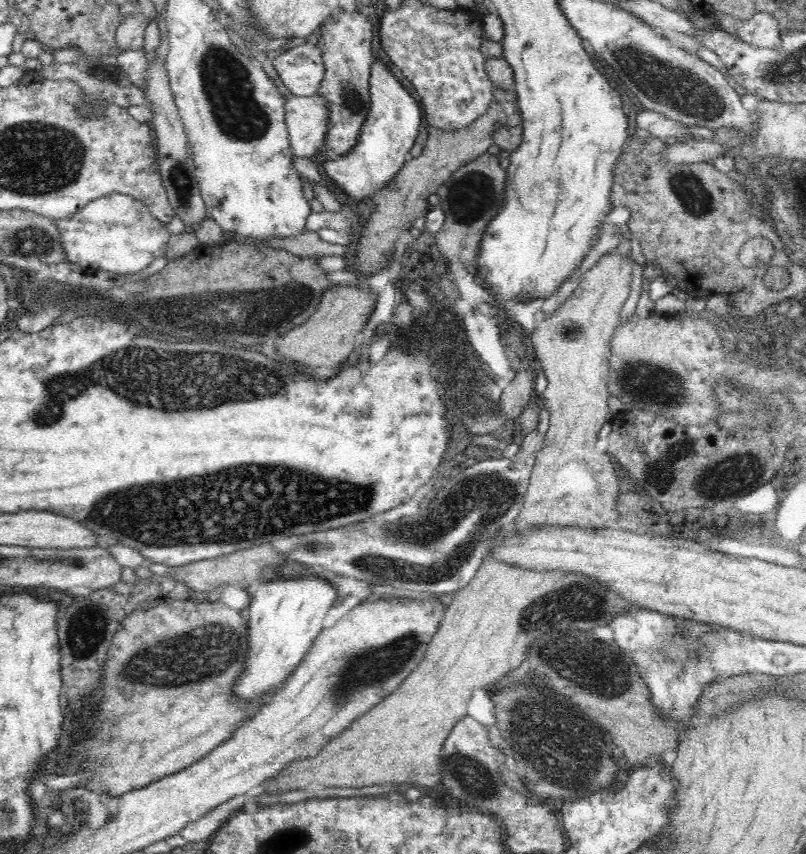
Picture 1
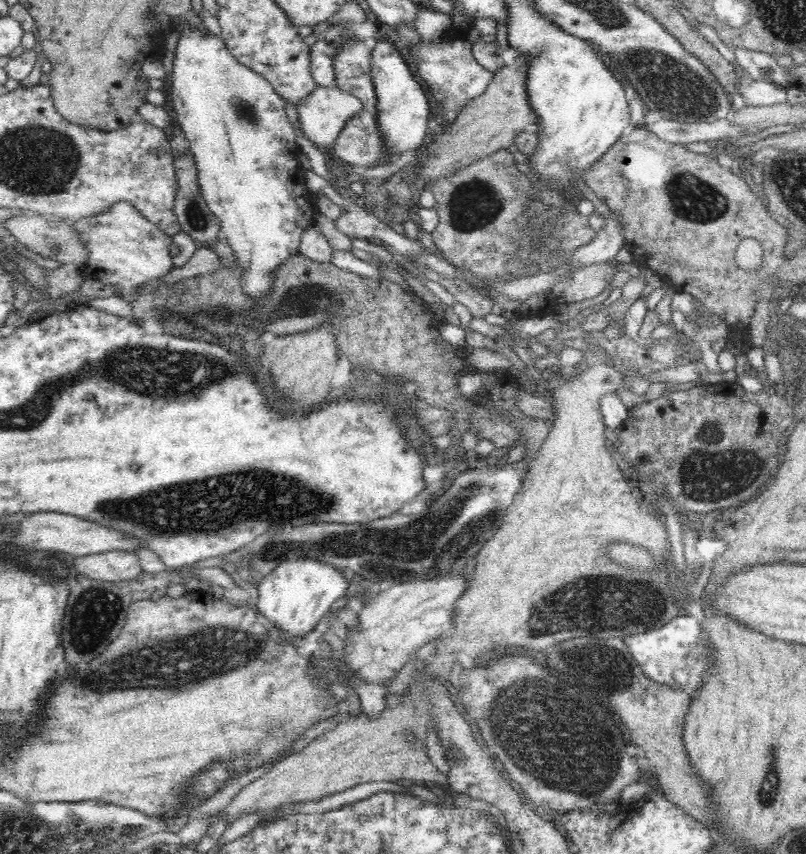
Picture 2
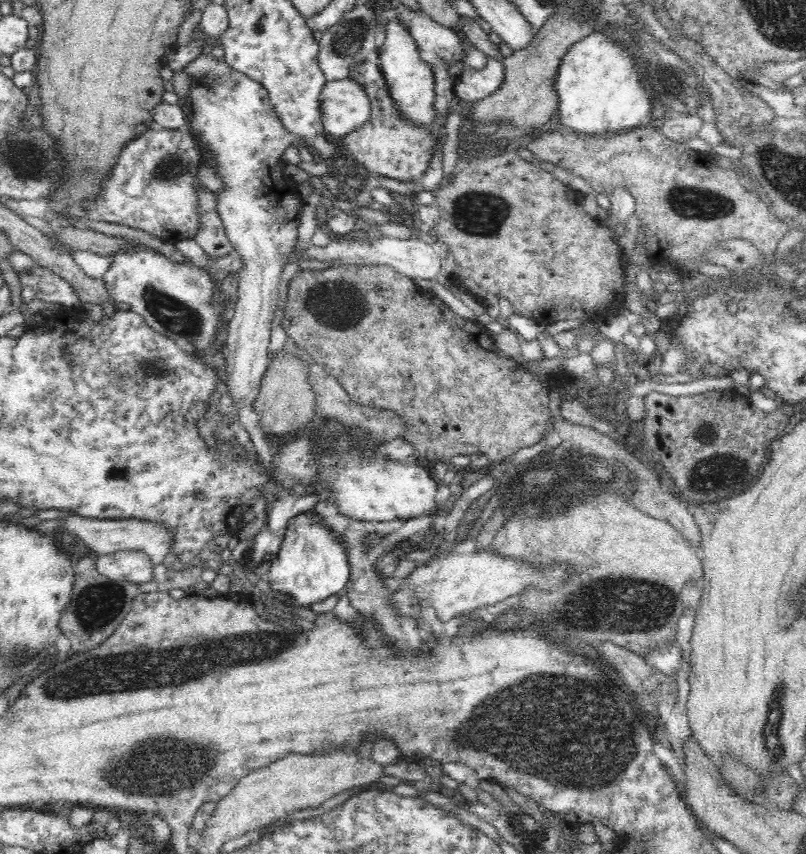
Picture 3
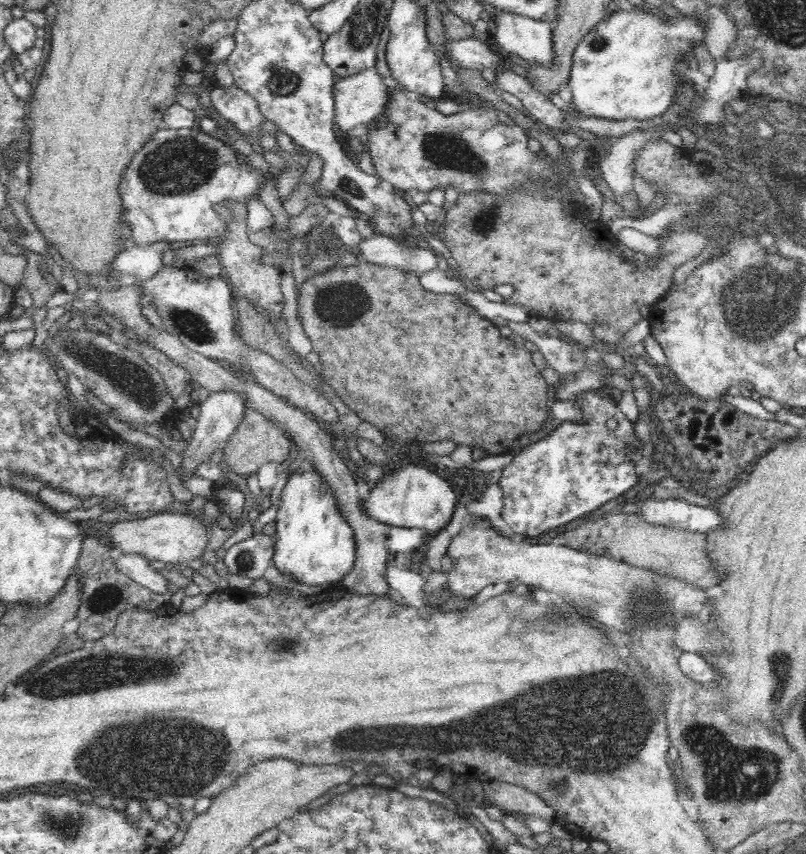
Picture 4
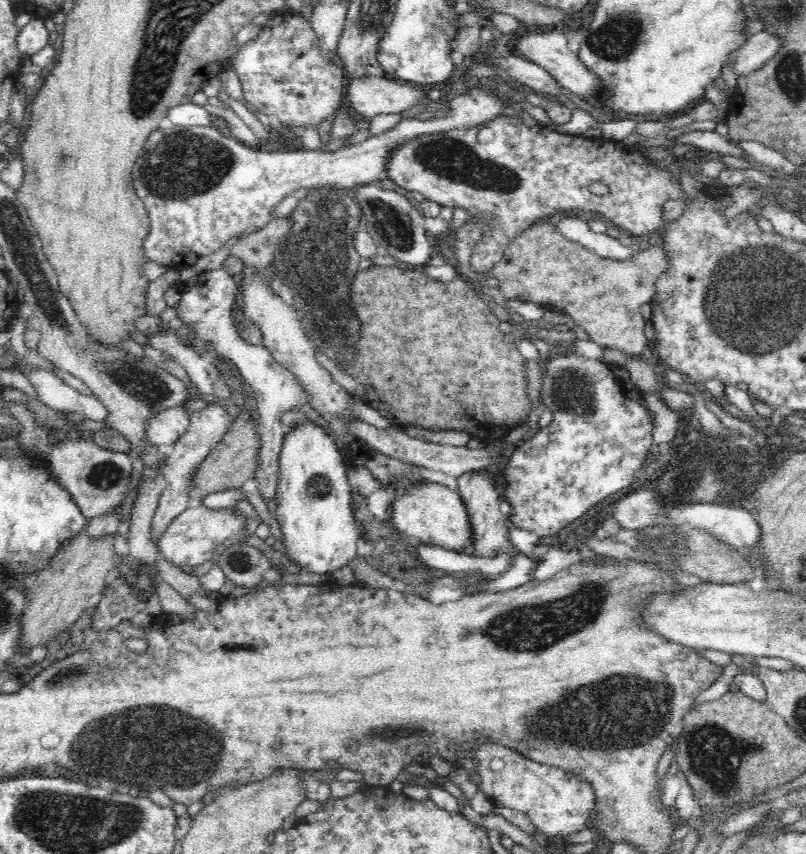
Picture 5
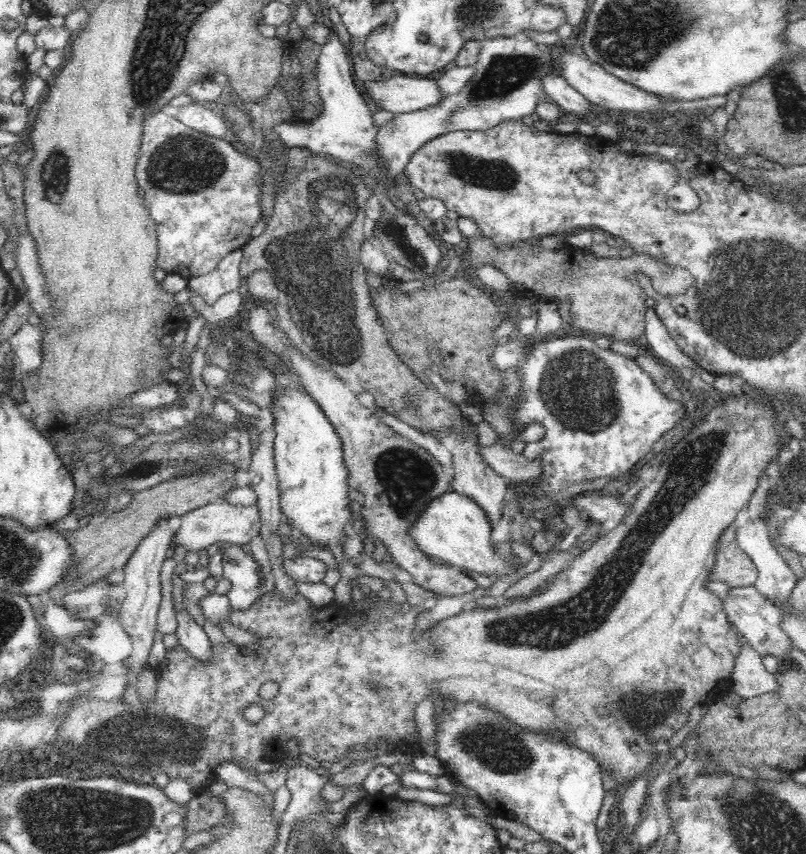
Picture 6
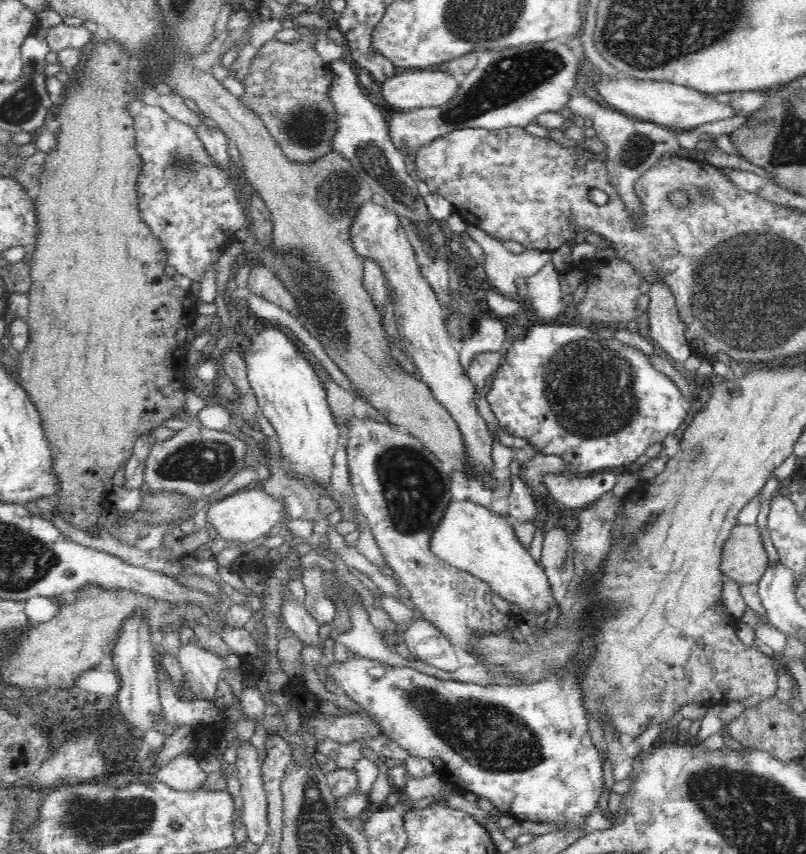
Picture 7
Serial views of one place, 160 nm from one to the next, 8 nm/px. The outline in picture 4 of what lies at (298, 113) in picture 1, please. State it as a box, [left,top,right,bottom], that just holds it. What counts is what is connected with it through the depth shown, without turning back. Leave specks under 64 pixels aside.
[333,67,389,132]

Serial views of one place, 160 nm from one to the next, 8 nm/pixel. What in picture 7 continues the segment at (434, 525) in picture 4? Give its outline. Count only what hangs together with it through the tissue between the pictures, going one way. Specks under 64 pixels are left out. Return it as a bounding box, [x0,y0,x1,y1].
[430,499,561,615]

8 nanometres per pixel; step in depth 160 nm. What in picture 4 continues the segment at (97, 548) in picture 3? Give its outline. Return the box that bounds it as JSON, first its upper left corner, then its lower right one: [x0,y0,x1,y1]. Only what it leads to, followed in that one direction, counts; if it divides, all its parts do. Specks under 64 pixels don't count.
[106,513,211,571]

